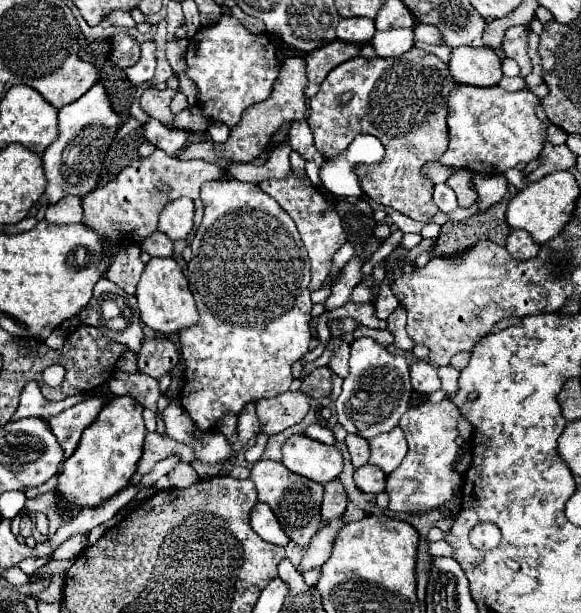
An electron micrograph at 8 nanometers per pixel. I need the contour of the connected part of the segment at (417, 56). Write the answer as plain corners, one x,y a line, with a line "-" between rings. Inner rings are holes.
413,47
411,51
407,51
395,59
381,59
381,57
349,59
349,61
337,65
327,75
327,79
321,83
321,89
317,91
317,95
311,97
311,115
309,115
307,123
311,127
315,147
325,159
333,159
333,157
341,155
359,133
371,133
377,139
381,139
381,143
385,145
385,159
377,165
357,165
355,167
355,175
359,177
359,185
361,185
363,193
381,205
393,207
399,213
425,223
439,209
431,199
433,183
423,179
421,167
427,161
437,161
441,157
441,153
445,153
445,149
447,149
449,139
447,139
447,123
445,123
445,117
447,117
445,105
447,105
447,97
449,97
453,85
455,85
455,79
451,77
449,67
435,55
431,55
423,49
417,49
417,47
-
343,93
353,93
353,97
341,105
339,97

